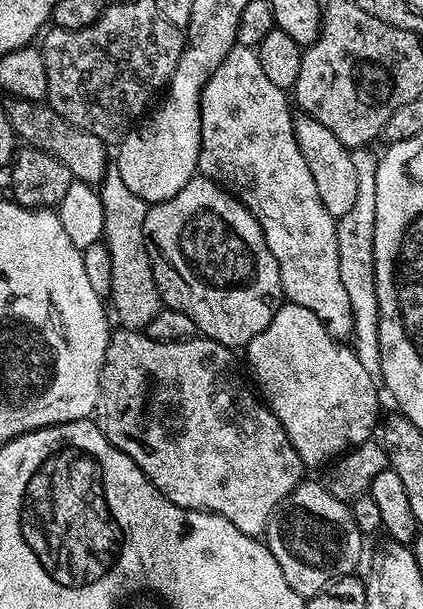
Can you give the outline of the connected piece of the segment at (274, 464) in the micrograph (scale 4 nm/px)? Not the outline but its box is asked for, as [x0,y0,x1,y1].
[95,329,307,537]

